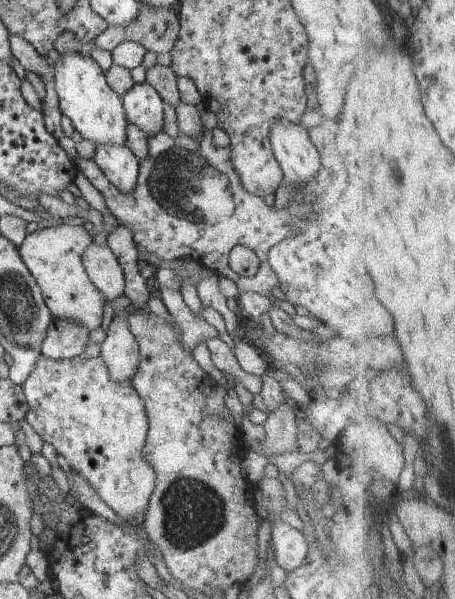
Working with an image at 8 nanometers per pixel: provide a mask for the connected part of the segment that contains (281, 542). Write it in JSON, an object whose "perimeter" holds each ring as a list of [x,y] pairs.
{"perimeter":[[[284,521],[271,522],[274,529],[271,538],[276,547],[276,560],[285,571],[293,571],[308,561],[311,544],[302,530],[291,528]]]}

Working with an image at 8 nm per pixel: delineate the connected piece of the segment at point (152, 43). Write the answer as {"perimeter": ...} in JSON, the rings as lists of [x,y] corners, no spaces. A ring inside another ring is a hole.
{"perimeter":[[[139,2],[138,17],[132,24],[108,25],[95,38],[96,46],[111,51],[122,41],[138,41],[147,50],[169,53],[180,34],[178,15],[169,8],[154,8],[146,2]]]}

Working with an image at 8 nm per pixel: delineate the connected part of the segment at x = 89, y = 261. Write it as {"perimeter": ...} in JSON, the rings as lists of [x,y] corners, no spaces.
{"perimeter":[[[93,241],[82,254],[82,264],[92,284],[107,300],[113,301],[125,292],[124,273],[107,245]]]}

